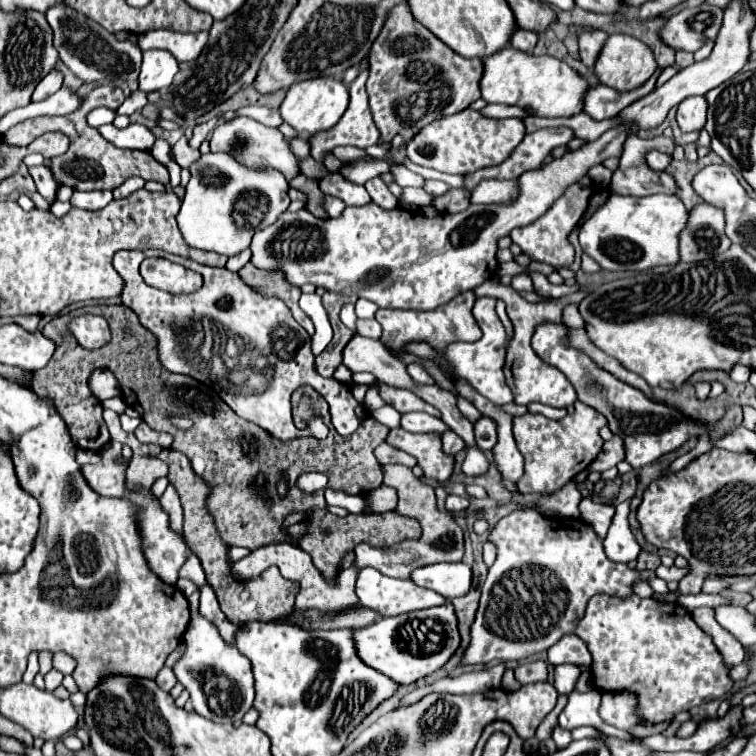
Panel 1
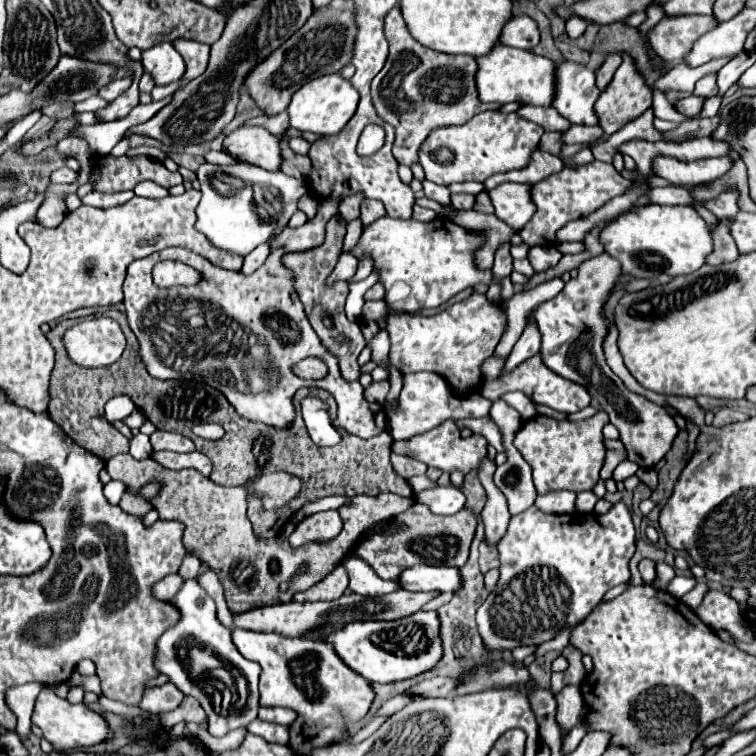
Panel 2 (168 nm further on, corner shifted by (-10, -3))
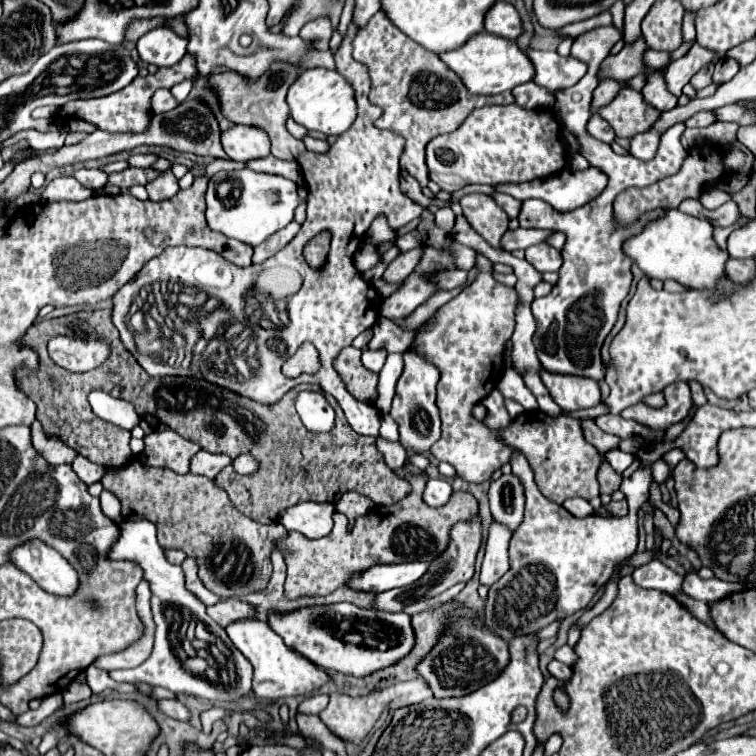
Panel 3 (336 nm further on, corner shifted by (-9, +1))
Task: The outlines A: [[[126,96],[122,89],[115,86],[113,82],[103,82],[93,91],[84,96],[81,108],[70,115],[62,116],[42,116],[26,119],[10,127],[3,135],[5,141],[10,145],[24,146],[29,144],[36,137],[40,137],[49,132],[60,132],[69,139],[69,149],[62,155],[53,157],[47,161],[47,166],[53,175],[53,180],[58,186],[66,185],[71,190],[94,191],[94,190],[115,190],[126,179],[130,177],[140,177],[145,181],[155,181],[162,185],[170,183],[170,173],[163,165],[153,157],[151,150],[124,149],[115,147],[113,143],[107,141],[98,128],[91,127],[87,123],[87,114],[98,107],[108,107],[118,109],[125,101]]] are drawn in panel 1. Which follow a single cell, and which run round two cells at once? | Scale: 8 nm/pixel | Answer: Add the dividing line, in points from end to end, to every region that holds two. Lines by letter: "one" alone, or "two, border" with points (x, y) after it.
A: one

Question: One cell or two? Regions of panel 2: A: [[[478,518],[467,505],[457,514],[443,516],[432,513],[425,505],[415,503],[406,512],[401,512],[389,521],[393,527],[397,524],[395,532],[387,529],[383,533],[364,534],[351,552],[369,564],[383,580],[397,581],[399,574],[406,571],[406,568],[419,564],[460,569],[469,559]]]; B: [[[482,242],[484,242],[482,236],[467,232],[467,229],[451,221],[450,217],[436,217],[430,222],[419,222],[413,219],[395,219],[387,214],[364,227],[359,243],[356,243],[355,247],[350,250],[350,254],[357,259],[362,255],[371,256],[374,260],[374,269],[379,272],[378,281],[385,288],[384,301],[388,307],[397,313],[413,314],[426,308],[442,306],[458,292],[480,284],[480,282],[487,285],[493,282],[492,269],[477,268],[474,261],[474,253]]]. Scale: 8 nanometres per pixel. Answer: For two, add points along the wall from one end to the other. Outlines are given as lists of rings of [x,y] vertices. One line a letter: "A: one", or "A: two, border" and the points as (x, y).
A: one
B: one

